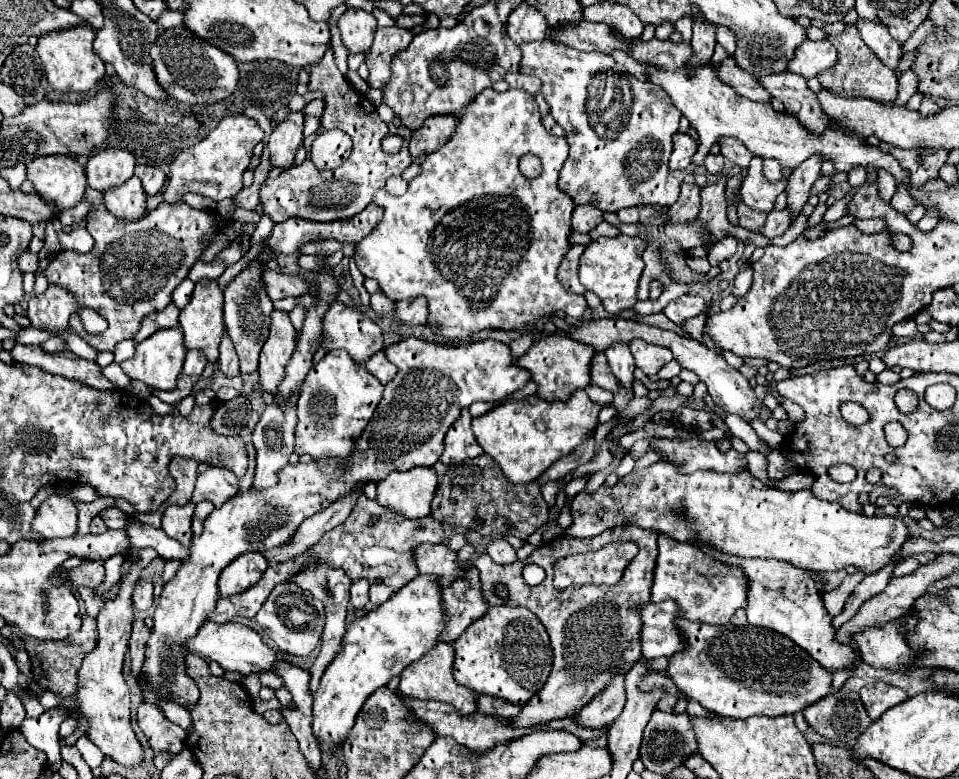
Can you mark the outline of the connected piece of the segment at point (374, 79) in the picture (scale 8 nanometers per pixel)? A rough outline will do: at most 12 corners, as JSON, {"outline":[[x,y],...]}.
{"outline":[[378,28],[366,64],[368,88],[384,88],[390,60],[408,48],[412,32]]}

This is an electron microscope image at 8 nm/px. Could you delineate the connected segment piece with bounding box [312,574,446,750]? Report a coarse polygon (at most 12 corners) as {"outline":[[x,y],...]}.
{"outline":[[416,576],[356,618],[314,692],[322,750],[446,630],[442,584]]}

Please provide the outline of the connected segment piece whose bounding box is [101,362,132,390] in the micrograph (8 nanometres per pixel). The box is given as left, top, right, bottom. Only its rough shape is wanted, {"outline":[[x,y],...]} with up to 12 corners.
{"outline":[[116,362],[103,367],[102,374],[120,390],[132,382]]}

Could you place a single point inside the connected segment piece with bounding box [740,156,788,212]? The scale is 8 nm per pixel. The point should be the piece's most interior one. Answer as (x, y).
(756, 192)

